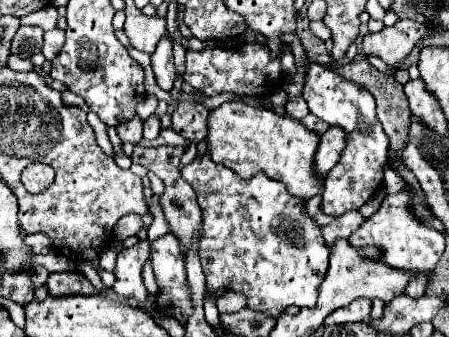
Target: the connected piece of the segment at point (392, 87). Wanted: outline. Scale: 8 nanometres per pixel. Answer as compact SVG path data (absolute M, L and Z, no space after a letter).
M359 60L359 62L347 62L347 64L331 64L329 66L331 70L335 70L337 74L341 74L343 78L351 80L351 82L357 82L361 86L365 86L377 100L377 118L385 130L385 134L389 136L389 142L391 142L391 150L397 152L399 148L403 148L405 140L407 140L407 122L409 122L409 116L411 116L411 110L409 110L409 104L407 104L407 98L403 94L403 86L389 74L381 74L375 66L371 66L367 60Z

